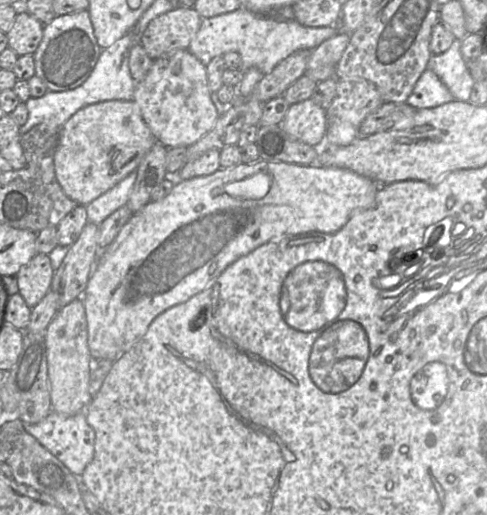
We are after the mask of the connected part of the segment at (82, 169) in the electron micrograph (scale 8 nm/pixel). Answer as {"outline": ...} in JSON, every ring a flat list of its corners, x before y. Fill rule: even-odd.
{"outline":[[109,100,85,106,60,128,54,153,54,171,63,192,86,206,136,170,156,143,134,100]]}

